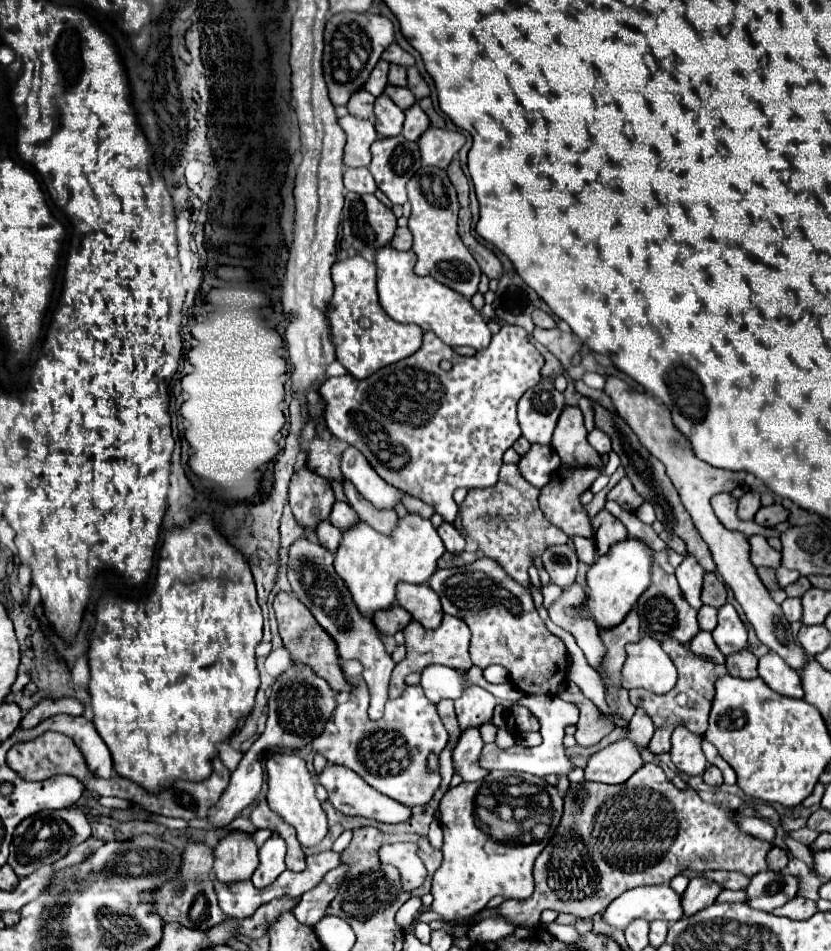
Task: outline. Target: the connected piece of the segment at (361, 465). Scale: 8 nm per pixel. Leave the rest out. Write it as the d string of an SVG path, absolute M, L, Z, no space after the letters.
M348 447L342 453L340 467L344 479L352 481L358 493L376 507L396 507L396 503L400 503L400 491L382 481L382 477L370 467L368 459L356 447Z

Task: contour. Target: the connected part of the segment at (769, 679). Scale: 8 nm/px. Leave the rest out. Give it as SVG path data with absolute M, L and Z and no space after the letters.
M768 653L768 655L760 657L758 673L776 693L786 695L786 697L794 697L794 699L804 697L800 675L780 655Z

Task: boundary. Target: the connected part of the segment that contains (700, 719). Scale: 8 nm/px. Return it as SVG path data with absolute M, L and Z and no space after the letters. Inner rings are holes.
M666 639L662 643L662 649L672 657L672 661L680 673L676 687L664 695L654 695L654 693L642 688L630 691L632 705L644 707L656 725L656 733L654 733L650 747L648 747L654 755L670 751L670 735L676 725L684 725L688 731L692 731L696 735L704 735L704 731L708 727L708 713L710 713L712 699L714 699L714 683L718 677L722 677L726 673L724 665L716 665L704 657L694 655L686 643L678 643L676 639ZM678 695L686 695L686 701L682 705L676 701Z

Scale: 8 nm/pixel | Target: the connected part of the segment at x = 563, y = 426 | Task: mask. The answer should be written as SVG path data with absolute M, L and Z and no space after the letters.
M564 407L554 437L552 437L552 449L558 453L560 461L568 469L582 469L594 465L596 469L602 469L602 457L596 455L596 451L586 441L586 427L582 419L582 411L578 407Z

